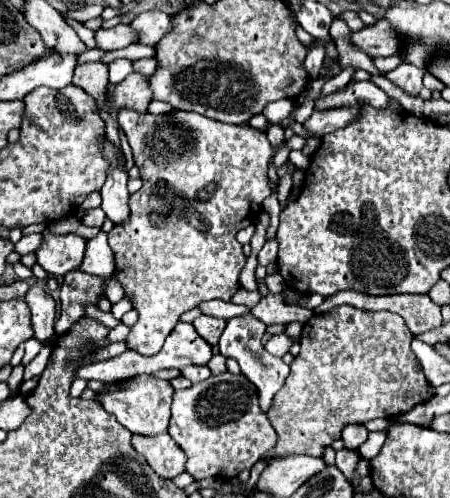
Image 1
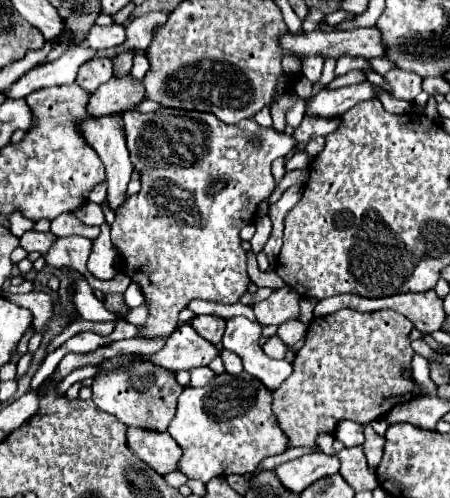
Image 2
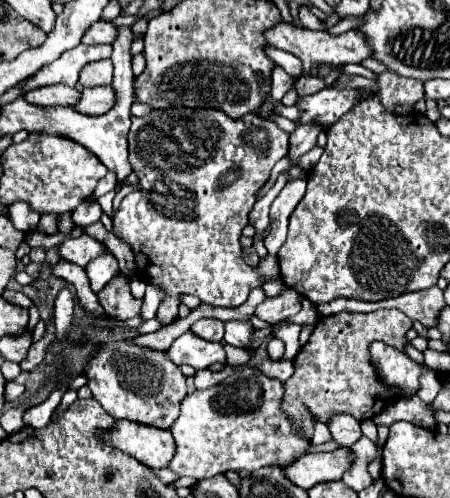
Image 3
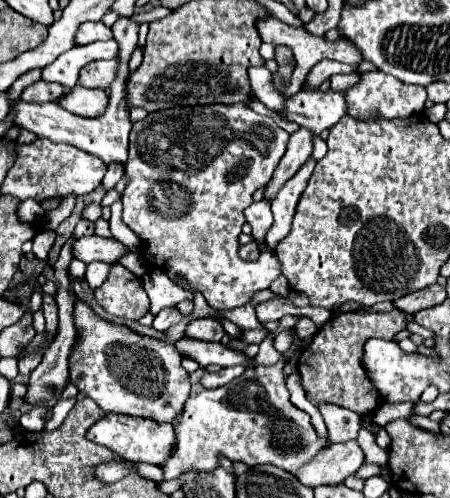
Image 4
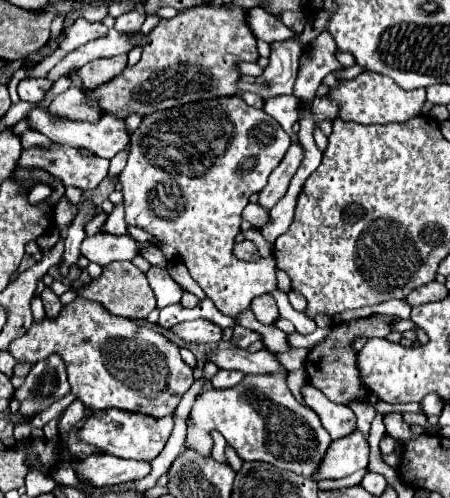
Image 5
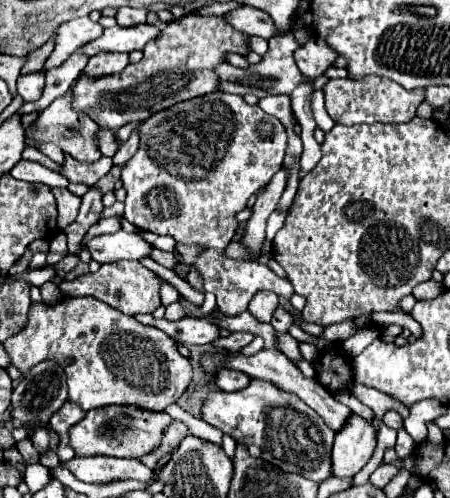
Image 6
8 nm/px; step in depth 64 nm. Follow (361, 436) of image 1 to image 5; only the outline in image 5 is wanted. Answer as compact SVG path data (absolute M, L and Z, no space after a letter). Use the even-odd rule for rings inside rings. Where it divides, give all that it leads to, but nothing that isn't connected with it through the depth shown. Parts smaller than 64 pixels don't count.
M304 382L300 392L302 392L306 406L310 406L320 416L320 420L322 420L324 428L328 430L328 434L332 436L332 440L346 436L348 432L352 432L352 428L356 428L356 416L346 404L336 404L336 402L328 400L310 382Z

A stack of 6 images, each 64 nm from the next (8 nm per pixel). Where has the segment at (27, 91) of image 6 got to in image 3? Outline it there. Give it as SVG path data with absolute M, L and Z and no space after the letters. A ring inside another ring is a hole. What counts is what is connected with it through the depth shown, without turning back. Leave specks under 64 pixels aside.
M52 84L52 86L40 86L24 94L24 100L36 104L36 106L72 106L76 104L80 92L76 88L68 88L64 84Z

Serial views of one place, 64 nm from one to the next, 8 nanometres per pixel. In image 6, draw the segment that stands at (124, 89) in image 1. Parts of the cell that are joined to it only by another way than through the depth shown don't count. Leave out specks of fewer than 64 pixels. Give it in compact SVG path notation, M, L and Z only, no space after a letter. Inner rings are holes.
M66 92L62 98L56 98L46 110L42 110L42 114L36 118L36 122L28 128L28 138L36 140L36 142L52 142L56 146L60 146L60 150L64 154L70 154L72 158L80 160L80 162L96 162L102 158L98 144L96 144L96 122L92 122L88 116L84 116L84 112L76 112L70 106L72 94ZM76 140L76 142L74 142ZM76 144L76 146L72 146Z

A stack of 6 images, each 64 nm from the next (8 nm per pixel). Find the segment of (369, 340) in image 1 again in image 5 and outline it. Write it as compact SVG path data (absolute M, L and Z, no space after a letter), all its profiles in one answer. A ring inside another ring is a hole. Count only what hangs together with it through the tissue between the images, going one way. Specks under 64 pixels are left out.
M382 314L338 324L324 342L320 342L308 352L306 372L310 384L320 388L330 400L338 400L340 404L346 404L348 400L360 400L366 394L366 388L360 384L360 374L356 372L356 352L350 348L350 344L356 336L386 338L390 334L390 326L392 326L392 316L382 316Z

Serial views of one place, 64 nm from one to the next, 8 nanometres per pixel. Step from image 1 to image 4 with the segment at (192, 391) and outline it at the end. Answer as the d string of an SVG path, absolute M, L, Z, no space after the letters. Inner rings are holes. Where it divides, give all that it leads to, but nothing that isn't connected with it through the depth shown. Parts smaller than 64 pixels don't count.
M278 362L276 366L256 366L246 368L246 372L236 378L232 384L216 389L205 389L188 398L184 406L184 416L176 428L176 452L172 460L164 466L164 480L176 478L184 470L212 470L218 468L218 454L228 456L230 460L240 460L246 466L260 466L260 464L272 464L286 472L298 472L302 466L314 460L314 456L326 448L326 438L320 438L316 428L310 422L310 416L296 408L290 402L290 394L286 388L286 374L284 374L284 362Z

